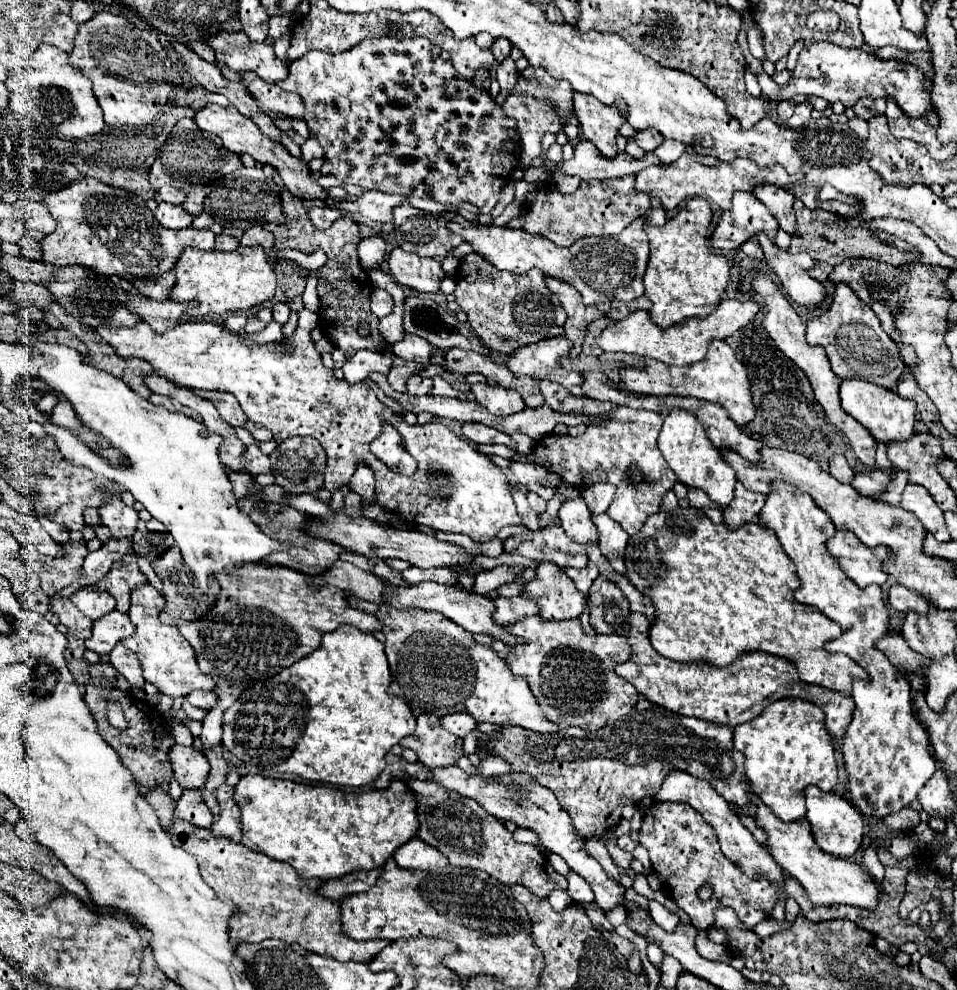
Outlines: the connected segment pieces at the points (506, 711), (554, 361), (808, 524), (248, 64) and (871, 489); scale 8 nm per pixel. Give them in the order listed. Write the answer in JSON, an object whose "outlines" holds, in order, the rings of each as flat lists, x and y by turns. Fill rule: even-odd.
{"outlines":[[[347,598,347,602,381,620,385,654,391,676,395,676,389,692,401,696,415,714,431,712,447,716,467,712,477,722,491,722,497,726,521,726,539,734,559,730,559,726,551,724,543,716,525,678,513,676,509,666,491,650,491,646,475,642,469,632,443,614,419,608,397,610,389,604,371,604,359,598]],[[555,336,547,338,529,346,521,346,515,350,515,354,509,356,507,368,515,376,531,376,537,380,555,380,563,388,567,388,571,394,581,396,579,386,567,384,571,380,569,372,559,364,561,356,567,356,571,350,571,342,565,336]],[[773,482,773,490,767,494,767,502,759,514,759,524,765,528,775,530,783,550,787,556,795,562,797,566,797,576,801,586,795,590,795,600,805,606,815,606,819,612,823,612,827,618,837,622,843,630,843,634,831,642,825,642,827,652,843,652,849,658,853,658,859,666,863,666,869,672,869,680,855,680,853,682,853,700,855,700,855,710,851,724,845,730,845,740,843,740,843,756,845,756,845,766,849,774,849,790,851,790,851,802,865,814,865,816,887,816,893,812,899,812,901,808,909,806,919,790,927,784,927,780,933,776,937,770,935,760,929,756,929,736,925,730,925,724,919,720,919,706,917,714,913,708,913,697,911,695,911,684,909,680,891,666,887,656,877,650,875,642,885,638,889,634,889,610,883,598,881,586,867,586,865,590,859,588,843,570,839,564,829,556,825,542,836,532,835,526,831,526,831,520,815,502,807,496,797,492,793,486,787,482]],[[221,30,205,40,213,48,219,64,235,72,253,70,267,82,279,82,287,78,287,62,279,60,271,44,251,42,245,32,227,32]],[[875,470,875,472,859,472,853,476,851,480,851,486,861,494,861,496,873,496,873,494,879,494,885,490,889,482,889,476,881,470]]]}

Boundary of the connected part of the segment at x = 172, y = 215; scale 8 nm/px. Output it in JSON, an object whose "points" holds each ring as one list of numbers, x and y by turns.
{"points":[[161,202,157,206,155,220,163,228,171,228,171,230,183,230,183,228,189,228,191,226,191,214,187,214,181,206,165,204,165,202]]}

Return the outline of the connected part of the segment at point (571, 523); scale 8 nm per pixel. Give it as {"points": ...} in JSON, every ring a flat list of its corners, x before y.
{"points":[[573,498,561,502,559,508,559,520,569,538,573,538,579,544,597,542,597,528,591,522,591,512,587,510,587,504,583,498]]}

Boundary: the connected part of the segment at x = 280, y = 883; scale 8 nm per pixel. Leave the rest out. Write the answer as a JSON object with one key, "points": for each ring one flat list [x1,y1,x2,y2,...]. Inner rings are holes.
{"points":[[177,820,165,830,173,842,189,854,203,860,201,870,205,882,215,890,219,898,235,902,237,912,229,918,231,940,261,942,267,938,279,938,287,944,301,944,305,950,335,958,341,962,369,962,389,940,355,942,341,932,339,902,327,900,317,894,321,880,303,880,287,862,277,862,261,852,251,852,243,844,235,844,229,838,217,838,209,828,197,828,189,822]]}

